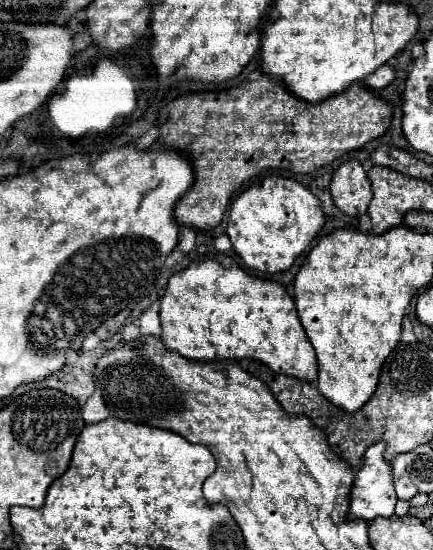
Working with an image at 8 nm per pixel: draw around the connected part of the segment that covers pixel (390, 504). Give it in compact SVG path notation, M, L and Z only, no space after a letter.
M377 442L365 452L363 468L357 472L351 490L351 516L373 520L377 516L391 518L395 514L397 494L393 488L391 464L385 460L385 442Z

